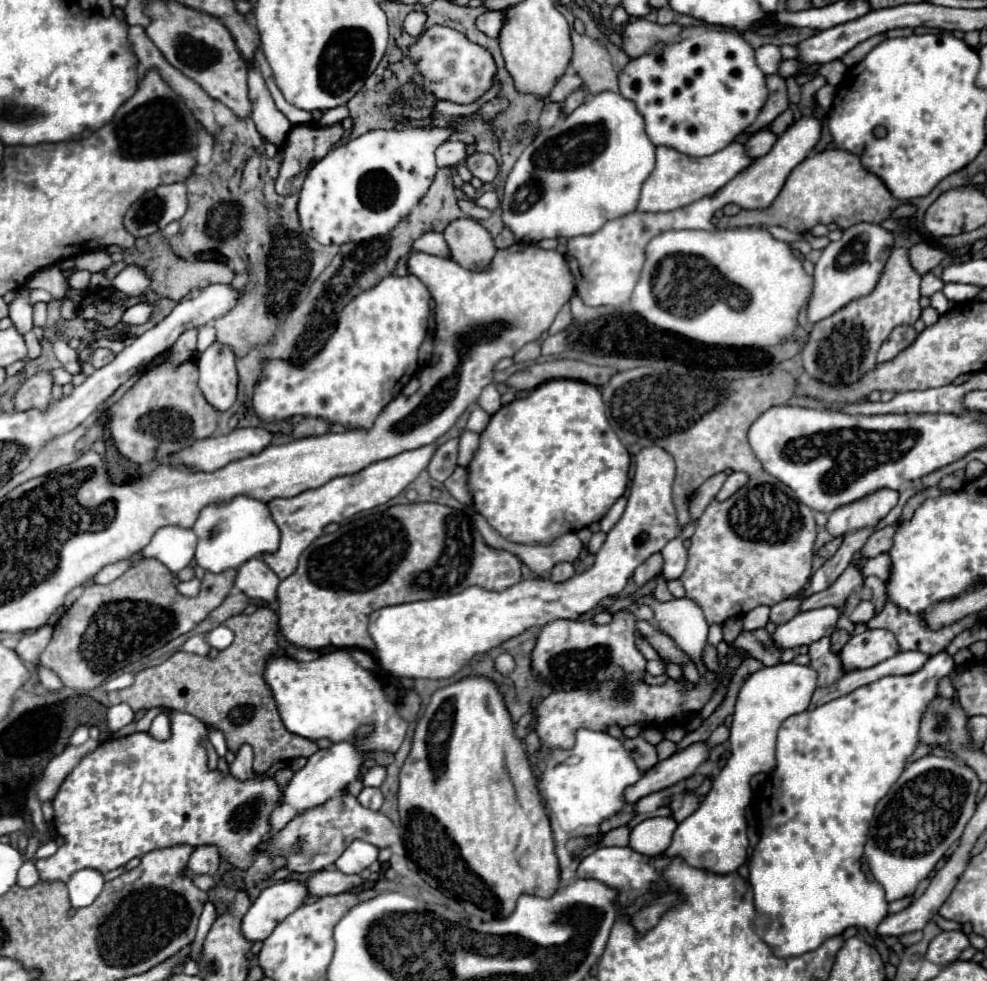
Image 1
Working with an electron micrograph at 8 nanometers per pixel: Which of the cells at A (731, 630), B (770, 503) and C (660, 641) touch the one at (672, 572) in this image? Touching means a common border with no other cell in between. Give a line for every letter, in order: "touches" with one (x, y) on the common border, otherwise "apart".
A: apart
B: touches (686, 565)
C: apart

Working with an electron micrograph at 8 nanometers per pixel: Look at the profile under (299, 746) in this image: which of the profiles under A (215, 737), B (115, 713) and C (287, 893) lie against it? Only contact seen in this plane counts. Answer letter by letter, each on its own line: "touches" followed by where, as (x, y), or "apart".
A: touches (223, 736)
B: touches (127, 705)
C: apart

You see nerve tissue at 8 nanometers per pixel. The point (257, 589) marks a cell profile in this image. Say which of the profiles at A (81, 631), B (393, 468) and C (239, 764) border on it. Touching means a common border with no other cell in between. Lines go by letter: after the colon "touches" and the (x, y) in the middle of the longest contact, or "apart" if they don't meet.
A: touches (236, 577)
B: touches (271, 568)
C: apart

